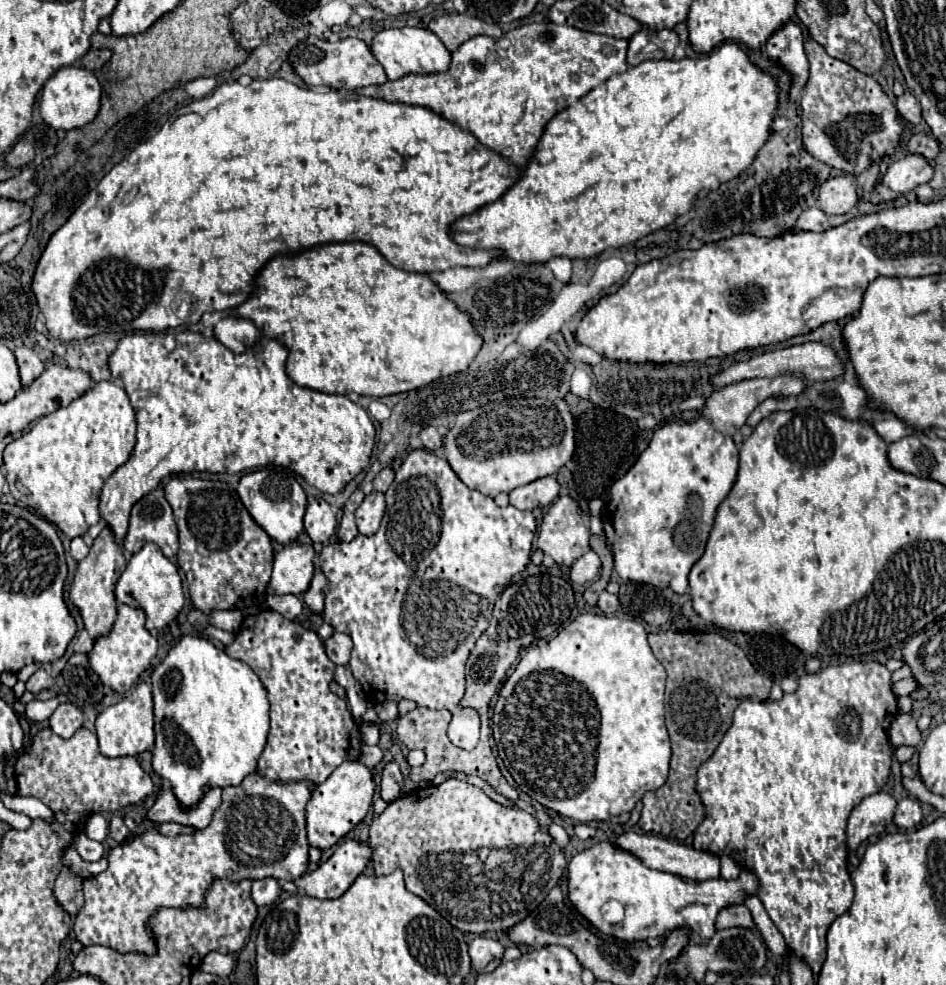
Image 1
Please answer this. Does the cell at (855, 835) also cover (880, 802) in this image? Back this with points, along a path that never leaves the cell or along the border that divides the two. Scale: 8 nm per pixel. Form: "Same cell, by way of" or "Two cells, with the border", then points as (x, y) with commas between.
Same cell, by way of (863, 827)

